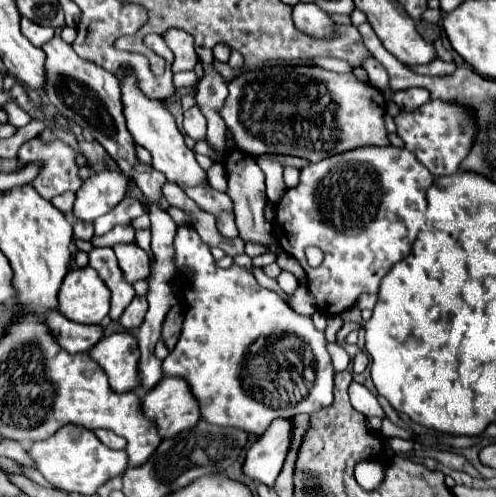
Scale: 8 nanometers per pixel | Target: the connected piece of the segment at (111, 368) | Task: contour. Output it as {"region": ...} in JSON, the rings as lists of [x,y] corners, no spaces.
{"region":[[[115,333],[103,337],[89,353],[105,369],[109,385],[115,393],[125,393],[141,387],[139,347],[137,337],[131,333]]]}

